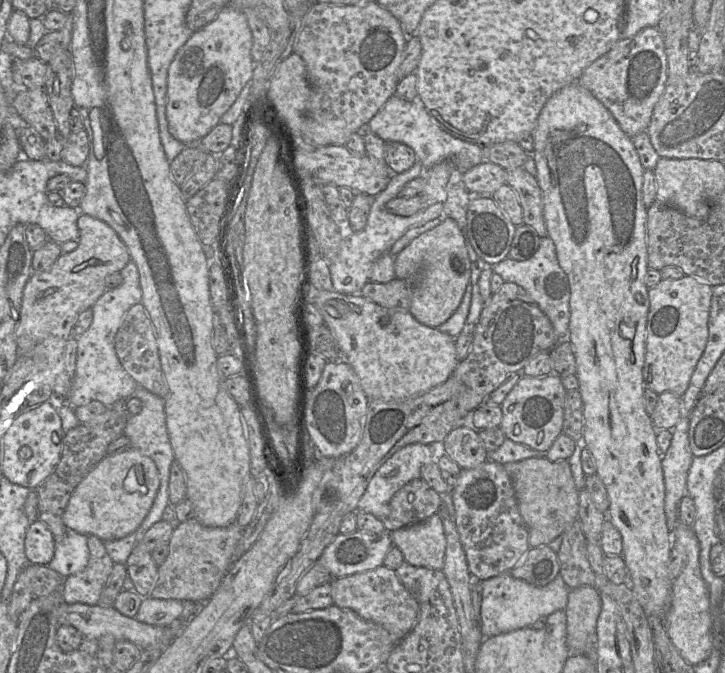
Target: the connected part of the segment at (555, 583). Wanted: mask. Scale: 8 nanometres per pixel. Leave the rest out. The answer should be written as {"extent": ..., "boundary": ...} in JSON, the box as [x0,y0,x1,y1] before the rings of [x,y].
{"extent":[480,572,570,638],"boundary":[[[510,572],[481,581],[481,586],[480,631],[484,638],[532,626],[539,618],[564,610],[570,591],[560,574],[544,587],[537,587],[514,578]]]}

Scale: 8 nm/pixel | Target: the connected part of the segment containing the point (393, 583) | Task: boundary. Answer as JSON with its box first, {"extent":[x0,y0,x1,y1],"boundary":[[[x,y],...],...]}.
{"extent":[331,565,420,643],"boundary":[[[381,565],[373,570],[331,580],[333,604],[354,611],[362,619],[376,623],[392,636],[394,643],[402,640],[416,625],[420,609],[416,599],[399,580],[395,570]]]}

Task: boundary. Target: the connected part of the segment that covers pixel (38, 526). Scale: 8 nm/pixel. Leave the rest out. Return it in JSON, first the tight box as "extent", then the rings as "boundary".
{"extent":[25,520,55,565],"boundary":[[[40,520],[30,523],[25,536],[25,554],[31,564],[48,565],[54,557],[55,538]]]}

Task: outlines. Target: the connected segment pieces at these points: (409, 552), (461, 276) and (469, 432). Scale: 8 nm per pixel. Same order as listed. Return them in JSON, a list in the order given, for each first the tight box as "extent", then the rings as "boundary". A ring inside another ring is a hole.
[{"extent":[390,514,446,570],"boundary":[[[438,514],[423,522],[390,532],[390,537],[393,546],[402,552],[404,561],[410,565],[442,570],[446,537]]]},{"extent":[394,217,471,328],"boundary":[[[444,217],[438,226],[405,246],[395,256],[394,271],[396,278],[413,283],[409,311],[418,322],[432,328],[446,322],[460,305],[471,276],[468,252],[456,221]]]},{"extent":[442,427,487,469],"boundary":[[[455,427],[443,441],[442,452],[461,469],[475,468],[487,461],[487,451],[478,430]]]}]

